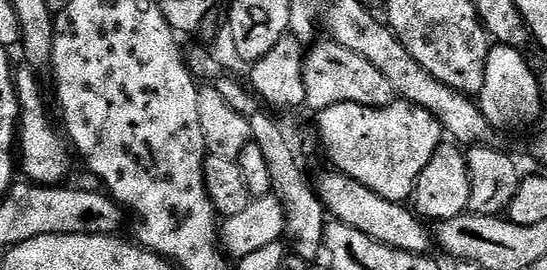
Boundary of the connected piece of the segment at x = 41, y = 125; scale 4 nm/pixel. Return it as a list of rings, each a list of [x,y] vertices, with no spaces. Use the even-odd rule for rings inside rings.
[[[33,67],[18,68],[16,83],[18,86],[18,105],[22,107],[20,131],[16,141],[16,152],[20,157],[20,172],[27,181],[43,186],[58,186],[70,172],[68,144],[56,129],[50,125],[50,112],[46,109],[46,100],[42,97],[42,84]],[[66,148],[67,152],[66,153]],[[70,155],[70,156],[69,156]]]

